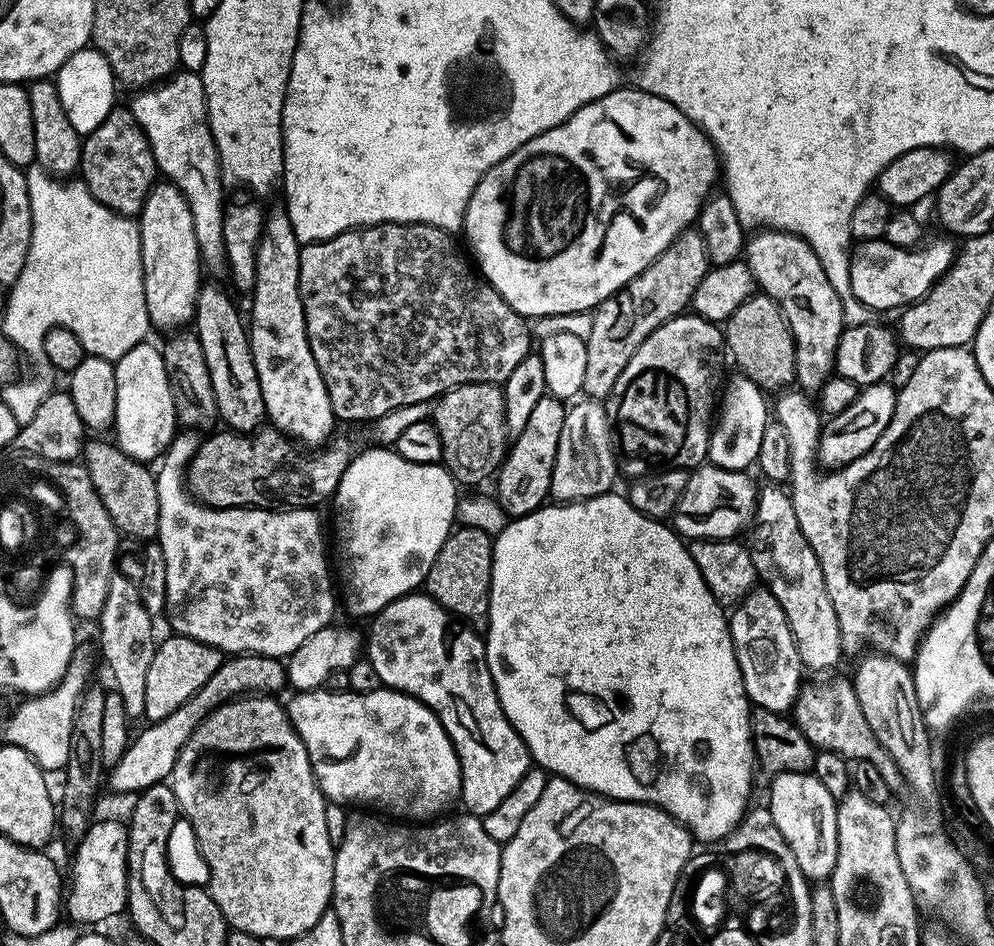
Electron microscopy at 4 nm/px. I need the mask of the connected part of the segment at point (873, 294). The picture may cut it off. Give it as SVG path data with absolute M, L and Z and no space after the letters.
M886 239L863 241L863 243L852 252L852 265L850 266L850 286L854 290L858 302L865 304L873 313L888 312L891 308L903 310L907 308L908 305L916 303L916 301L925 296L928 291L944 277L944 271L954 263L957 253L954 244L952 248L951 242L953 243L953 241L951 239L948 239L949 241L930 240L931 239L917 250L899 248Z

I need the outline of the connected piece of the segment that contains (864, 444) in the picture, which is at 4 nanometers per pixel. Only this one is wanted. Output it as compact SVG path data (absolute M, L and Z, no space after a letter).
M881 382L878 384L865 384L856 393L854 402L842 410L842 414L831 417L827 421L828 425L821 427L818 432L818 441L816 452L820 455L820 464L824 470L835 470L844 468L850 462L854 462L858 458L862 458L862 454L866 454L874 446L874 442L878 442L878 438L882 438L882 434L886 430L886 426L890 426L890 418L894 418L894 406L896 405L897 389L893 388L891 383Z

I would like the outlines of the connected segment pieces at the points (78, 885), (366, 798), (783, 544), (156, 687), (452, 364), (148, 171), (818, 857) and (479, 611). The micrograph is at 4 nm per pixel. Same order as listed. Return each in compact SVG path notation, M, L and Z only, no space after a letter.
M116 820L89 823L84 835L79 837L76 857L72 860L72 889L66 892L66 916L76 924L100 926L103 920L125 911L128 906L128 830Z
M381 687L373 692L330 692L327 688L315 688L313 692L296 692L292 701L287 701L286 711L288 720L294 726L296 733L302 738L306 750L310 754L312 769L321 792L333 804L361 804L361 809L375 810L388 818L395 818L400 822L432 822L443 817L449 811L452 803L460 800L460 760L456 756L454 746L436 715L415 696L408 696L405 692L394 692L390 688Z
M780 486L764 487L759 489L756 498L756 518L747 533L746 547L757 577L763 587L778 598L778 606L782 606L782 614L786 614L803 667L808 672L824 672L842 660L838 614L834 614L830 594L826 594L822 566L814 550L810 550L810 542L806 542L802 526L798 526L791 495Z
M168 634L165 640L159 641L154 658L150 662L150 671L146 674L146 706L143 719L155 722L162 718L170 718L174 710L181 708L190 697L198 694L206 682L210 682L210 674L218 670L222 662L222 653L218 648L198 642L194 638L186 638Z
M369 224L352 228L348 232L340 232L329 240L317 240L315 244L305 244L300 250L300 297L306 318L306 334L310 342L310 350L314 354L314 362L318 362L318 370L322 374L322 382L326 382L326 394L330 394L330 406L337 421L366 420L373 422L389 414L392 410L410 403L432 402L444 395L450 388L459 384L498 384L503 385L506 378L514 371L514 366L522 362L522 358L530 355L534 348L534 337L530 324L490 286L471 263L464 261L460 248L455 244L453 233L444 232L429 224Z
M113 107L112 113L102 122L102 126L98 126L83 137L78 172L92 197L102 202L102 206L106 206L110 211L117 212L125 218L139 217L149 192L157 183L158 169L154 162L154 154L150 150L150 142L138 126L134 114L127 107Z
M812 772L802 774L778 774L771 777L772 793L766 800L766 806L774 818L774 826L782 830L790 854L802 866L802 874L810 882L824 882L831 877L838 862L838 800L822 786Z
M457 527L446 538L446 542L442 542L442 550L438 550L438 558L434 558L434 566L430 566L426 581L427 595L433 596L447 612L481 634L488 631L493 543L493 537L487 536L482 530Z

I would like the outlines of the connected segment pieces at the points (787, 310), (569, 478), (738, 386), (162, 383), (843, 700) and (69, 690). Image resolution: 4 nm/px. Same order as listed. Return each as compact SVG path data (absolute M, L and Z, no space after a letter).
M760 230L749 235L746 240L746 263L754 274L759 291L777 304L786 318L796 343L796 384L809 394L819 393L821 386L833 375L836 366L836 351L840 345L840 336L846 327L844 307L818 262L818 254L802 238L789 232Z
M577 399L564 414L562 438L558 438L558 454L554 458L554 474L550 478L551 499L571 502L611 493L616 468L618 472L618 448L614 443L614 425L609 409L598 400Z
M736 374L736 377L731 380L732 377L727 381L718 404L718 415L715 417L712 437L708 443L708 460L720 468L743 472L756 464L758 450L762 446L762 434L770 423L770 404L769 401L768 404L764 401L766 399L764 389L758 387L750 378L746 378L743 374Z
M151 342L134 346L134 350L126 350L122 358L115 361L116 365L116 397L114 398L114 443L127 456L141 462L159 461L178 435L176 411L174 410L174 394L170 394L170 382L164 365L164 354L159 347Z
M851 679L836 680L829 688L801 687L794 705L794 719L797 728L806 734L817 750L832 751L848 762L870 762L870 766L875 766L882 773L886 786L890 786L894 794L905 791L904 775L898 770L898 762L894 762L890 750L874 738L874 730L870 730L870 722L866 722L862 706L858 706L858 694L852 688Z
M84 646L77 647L72 654L72 661L68 663L66 674L62 674L62 678L50 691L31 698L21 699L21 704L12 712L12 717L4 724L3 743L13 744L22 750L26 750L26 754L30 754L30 758L34 758L34 762L43 768L45 773L59 773L68 764L70 758L70 734L72 733L72 719L74 718L74 710L76 703L80 700L80 696L84 693L84 689L88 687L90 680L88 675L92 672L92 656L84 649Z

